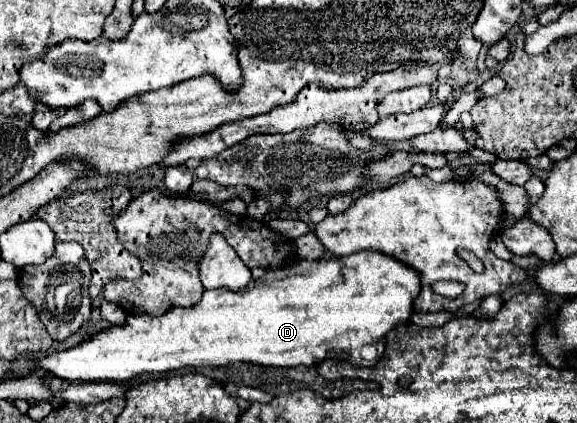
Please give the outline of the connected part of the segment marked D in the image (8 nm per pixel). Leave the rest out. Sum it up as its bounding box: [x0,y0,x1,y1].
[38,251,420,383]

